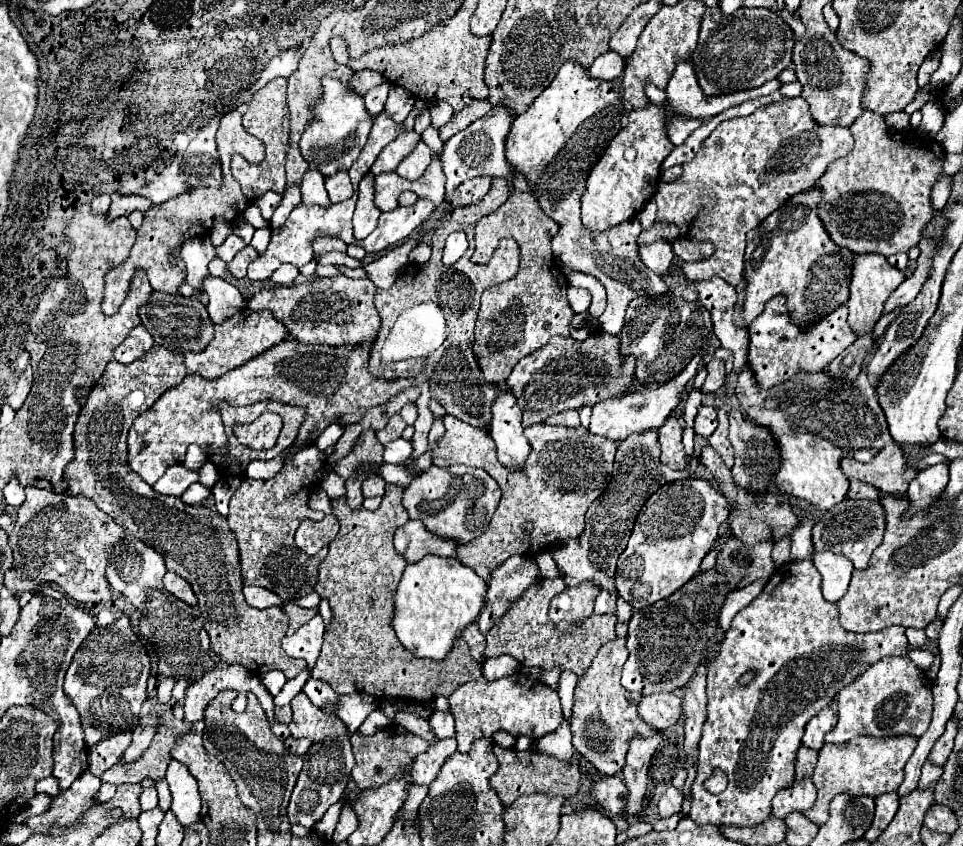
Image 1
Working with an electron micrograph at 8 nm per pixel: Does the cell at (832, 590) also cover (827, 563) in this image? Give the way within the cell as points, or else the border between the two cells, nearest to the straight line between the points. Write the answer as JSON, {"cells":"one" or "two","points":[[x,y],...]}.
{"cells":"one","points":[[833,574]]}

